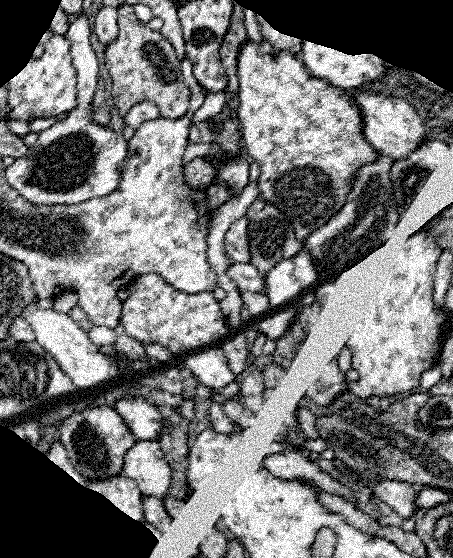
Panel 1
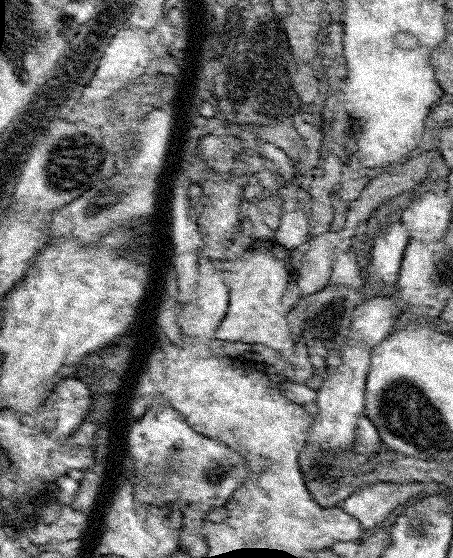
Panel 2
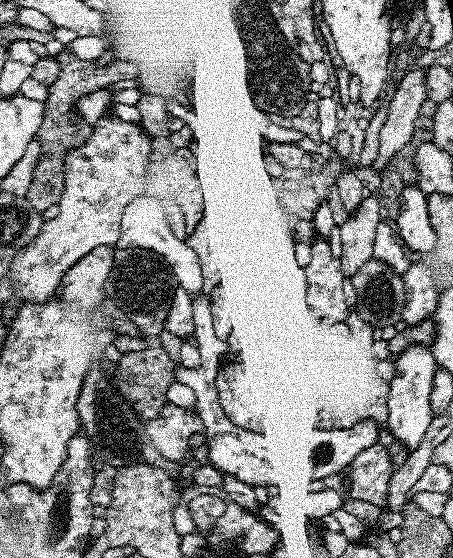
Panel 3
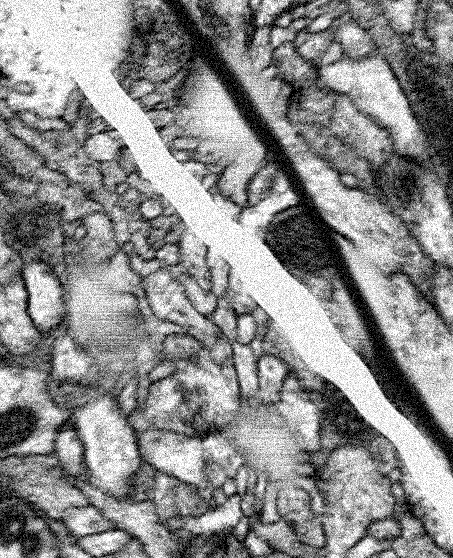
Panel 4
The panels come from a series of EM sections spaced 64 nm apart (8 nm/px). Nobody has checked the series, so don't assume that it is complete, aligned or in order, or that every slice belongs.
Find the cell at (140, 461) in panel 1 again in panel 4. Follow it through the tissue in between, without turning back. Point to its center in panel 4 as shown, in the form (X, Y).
(2, 261)

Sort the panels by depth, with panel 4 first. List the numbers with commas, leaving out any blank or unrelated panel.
4, 3, 2, 1

